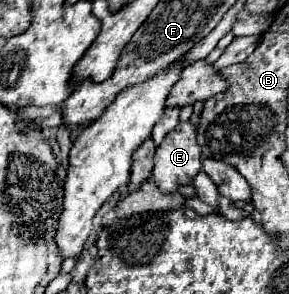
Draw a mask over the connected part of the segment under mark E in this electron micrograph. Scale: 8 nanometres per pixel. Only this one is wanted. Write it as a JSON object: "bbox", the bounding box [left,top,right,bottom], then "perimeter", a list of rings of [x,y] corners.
{"bbox":[153,121,201,193],"perimeter":[[[191,121],[179,123],[171,133],[167,133],[165,141],[155,151],[153,179],[163,193],[173,193],[179,189],[179,183],[191,185],[199,169],[201,169],[201,147],[197,143],[197,127]]]}

